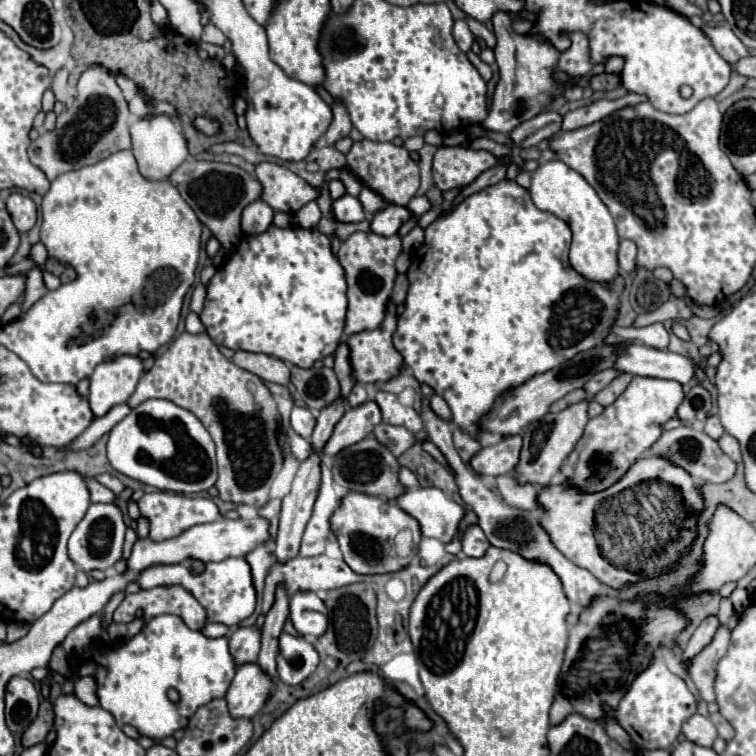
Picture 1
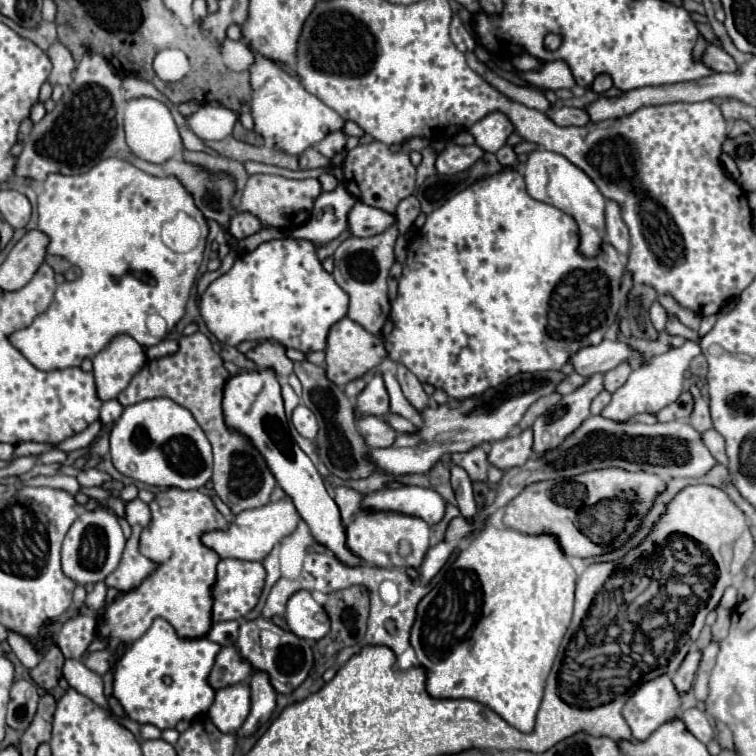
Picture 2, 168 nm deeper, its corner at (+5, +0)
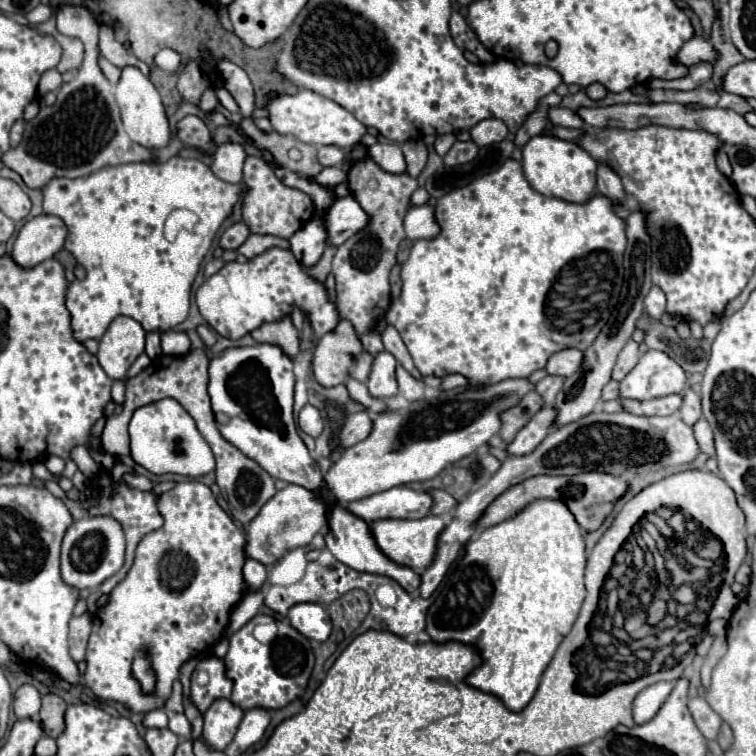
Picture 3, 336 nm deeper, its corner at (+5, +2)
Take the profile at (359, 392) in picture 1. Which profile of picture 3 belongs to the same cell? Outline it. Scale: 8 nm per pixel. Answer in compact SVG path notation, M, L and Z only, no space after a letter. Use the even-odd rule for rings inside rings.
M360 353L358 355L358 359L356 359L356 365L354 365L354 369L350 371L350 377L354 377L354 379L358 379L358 381L362 381L362 383L366 383L366 379L368 379L368 373L370 373L370 367L372 367L372 361L374 361L374 355L370 355L370 353Z

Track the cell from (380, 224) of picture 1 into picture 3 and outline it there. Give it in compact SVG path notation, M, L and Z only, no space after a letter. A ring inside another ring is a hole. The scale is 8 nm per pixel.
M340 197L324 215L324 225L328 231L328 241L342 245L346 239L356 235L364 225L368 225L368 213L360 209L360 203L352 197Z

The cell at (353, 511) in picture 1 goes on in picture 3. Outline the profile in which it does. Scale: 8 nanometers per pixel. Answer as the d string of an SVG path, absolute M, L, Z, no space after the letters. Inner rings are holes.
M428 515L422 519L378 519L370 523L370 533L378 545L378 549L394 563L410 567L414 571L426 569L436 553L436 539L440 531L446 527L446 521L436 515Z

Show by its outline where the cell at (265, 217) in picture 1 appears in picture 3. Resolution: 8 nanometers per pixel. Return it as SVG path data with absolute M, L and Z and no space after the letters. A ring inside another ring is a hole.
M238 221L238 223L232 223L220 237L220 247L222 249L238 249L250 235L250 229L244 221Z

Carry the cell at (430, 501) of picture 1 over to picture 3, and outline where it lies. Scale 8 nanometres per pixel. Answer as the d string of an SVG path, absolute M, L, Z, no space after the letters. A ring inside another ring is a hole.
M400 485L396 489L386 489L384 493L352 501L348 511L370 523L376 519L422 519L430 513L432 505L434 499L430 493Z

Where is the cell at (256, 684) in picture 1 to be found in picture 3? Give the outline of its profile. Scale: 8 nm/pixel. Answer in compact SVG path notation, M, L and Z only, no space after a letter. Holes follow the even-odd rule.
M216 699L204 713L204 741L214 749L226 749L244 717L244 709L230 699Z

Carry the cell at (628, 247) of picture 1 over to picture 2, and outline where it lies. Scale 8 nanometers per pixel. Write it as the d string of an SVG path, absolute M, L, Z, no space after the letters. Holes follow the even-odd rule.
M610 199L606 201L606 241L622 255L630 249L630 235L626 223L622 221L620 205Z

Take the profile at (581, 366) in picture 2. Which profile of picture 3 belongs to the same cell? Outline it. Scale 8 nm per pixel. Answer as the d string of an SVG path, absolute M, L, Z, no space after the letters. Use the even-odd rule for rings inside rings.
M562 349L554 353L546 365L546 371L550 375L560 375L560 377L570 377L580 369L580 361L584 361L584 351L580 349Z

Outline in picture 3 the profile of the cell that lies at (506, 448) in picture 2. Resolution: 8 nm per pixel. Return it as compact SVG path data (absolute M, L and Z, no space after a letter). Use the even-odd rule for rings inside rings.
M544 407L540 413L536 413L536 417L532 417L532 421L528 421L528 425L524 425L524 429L520 429L520 433L514 437L514 441L510 441L506 445L508 455L532 453L532 449L536 449L536 445L540 445L540 441L548 435L550 425L554 423L554 415L556 415L556 411L552 407Z

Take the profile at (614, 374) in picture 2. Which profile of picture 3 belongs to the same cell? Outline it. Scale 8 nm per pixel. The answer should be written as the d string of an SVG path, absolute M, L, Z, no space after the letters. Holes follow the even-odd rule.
M628 341L624 345L624 349L620 351L620 355L618 355L618 361L616 361L614 371L612 371L612 379L614 381L622 381L626 377L626 373L638 363L638 359L640 359L638 343L636 341Z

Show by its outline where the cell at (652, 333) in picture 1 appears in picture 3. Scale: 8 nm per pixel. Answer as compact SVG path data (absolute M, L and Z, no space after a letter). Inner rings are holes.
M652 287L650 293L644 299L644 311L646 315L650 315L652 319L660 319L662 313L666 311L666 295L660 287Z

